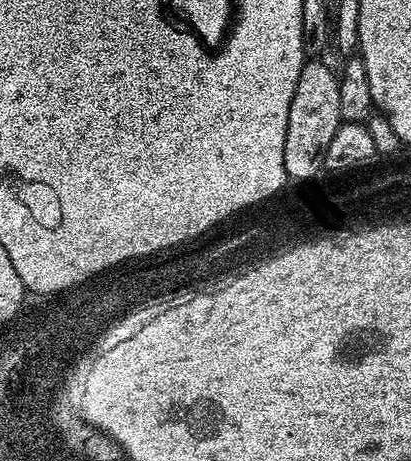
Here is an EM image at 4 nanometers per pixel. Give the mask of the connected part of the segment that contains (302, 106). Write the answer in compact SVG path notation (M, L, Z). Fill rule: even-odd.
M306 61L298 74L291 108L286 112L286 132L283 135L283 170L297 180L304 180L313 167L314 155L322 143L329 144L341 125L341 101L338 79L321 62Z

